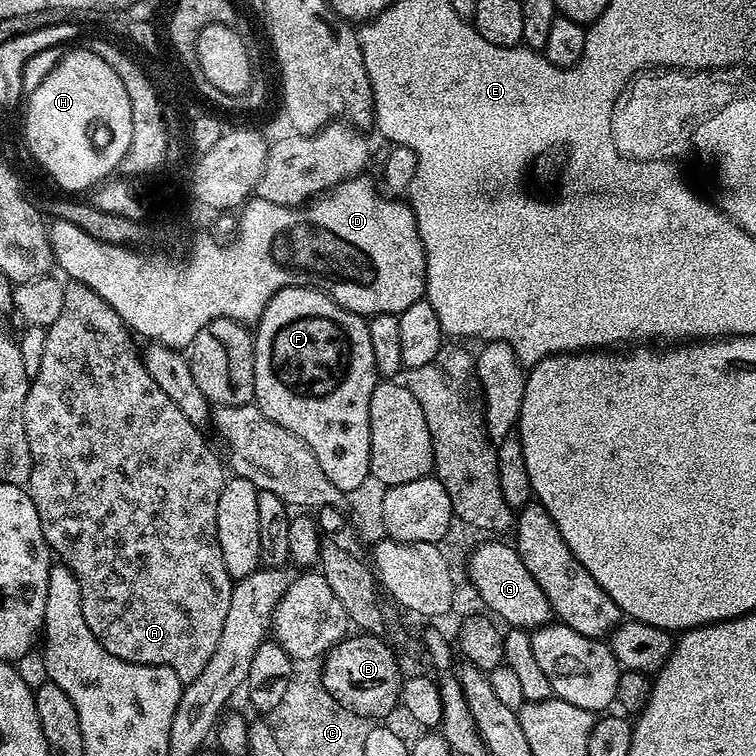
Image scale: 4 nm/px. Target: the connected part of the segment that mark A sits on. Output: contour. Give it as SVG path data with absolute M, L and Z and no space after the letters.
M68 280L64 284L62 314L58 314L58 322L50 325L43 336L44 349L40 352L40 365L34 368L24 403L24 425L32 455L32 473L26 491L38 510L44 541L59 561L78 578L82 618L86 618L90 634L98 638L106 651L114 654L114 658L122 658L131 664L153 664L174 670L181 685L194 682L194 678L206 670L206 662L210 662L214 650L218 650L218 638L222 638L222 625L226 623L226 610L230 610L230 594L234 583L232 575L226 570L226 562L222 562L222 546L218 542L216 525L218 498L222 498L226 479L225 465L220 465L219 458L204 441L205 433L195 428L187 420L186 414L182 414L174 402L170 402L162 386L150 378L141 353L138 348L136 352L132 345L134 336L128 325L97 292L90 290L90 286L77 280Z

